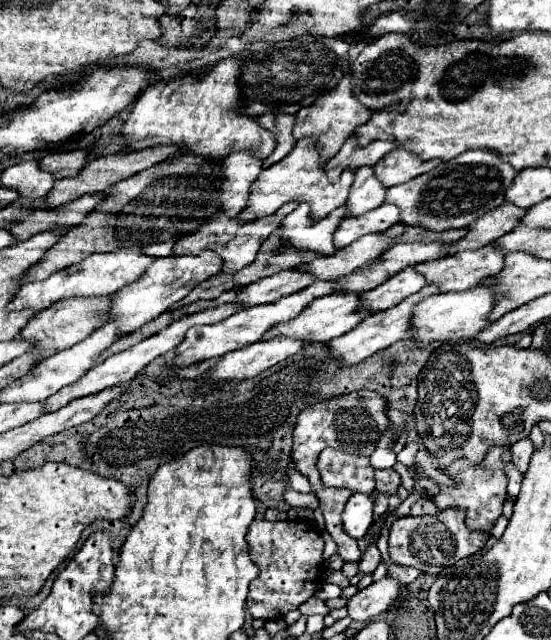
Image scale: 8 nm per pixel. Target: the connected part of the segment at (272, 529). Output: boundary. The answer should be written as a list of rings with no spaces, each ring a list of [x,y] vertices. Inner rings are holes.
[[[253,521],[247,533],[251,559],[259,567],[259,577],[249,585],[247,609],[253,617],[275,619],[295,611],[301,603],[313,597],[313,591],[323,579],[323,539],[321,533],[307,521]]]

